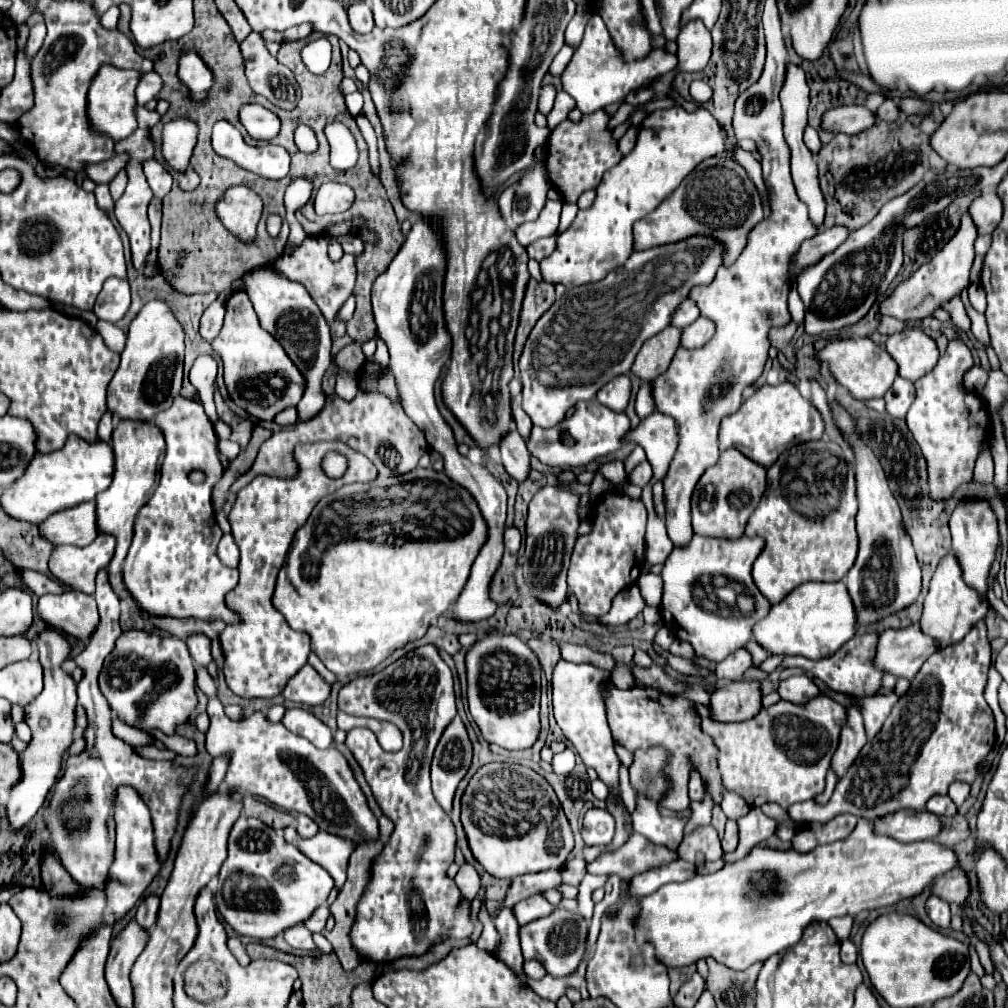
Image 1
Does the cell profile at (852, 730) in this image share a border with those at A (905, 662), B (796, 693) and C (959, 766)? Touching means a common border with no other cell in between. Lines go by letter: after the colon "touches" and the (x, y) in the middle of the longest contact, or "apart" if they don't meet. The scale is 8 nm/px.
A: apart
B: apart
C: touches (854, 758)

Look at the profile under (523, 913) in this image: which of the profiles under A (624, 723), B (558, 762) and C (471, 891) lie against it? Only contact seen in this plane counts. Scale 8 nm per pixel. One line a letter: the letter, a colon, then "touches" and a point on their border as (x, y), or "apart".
A: apart
B: apart
C: apart

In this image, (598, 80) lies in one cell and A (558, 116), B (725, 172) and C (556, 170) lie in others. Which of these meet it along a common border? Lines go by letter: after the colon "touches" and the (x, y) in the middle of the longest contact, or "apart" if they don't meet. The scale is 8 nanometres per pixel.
A: touches (571, 96)
B: apart
C: touches (593, 113)

